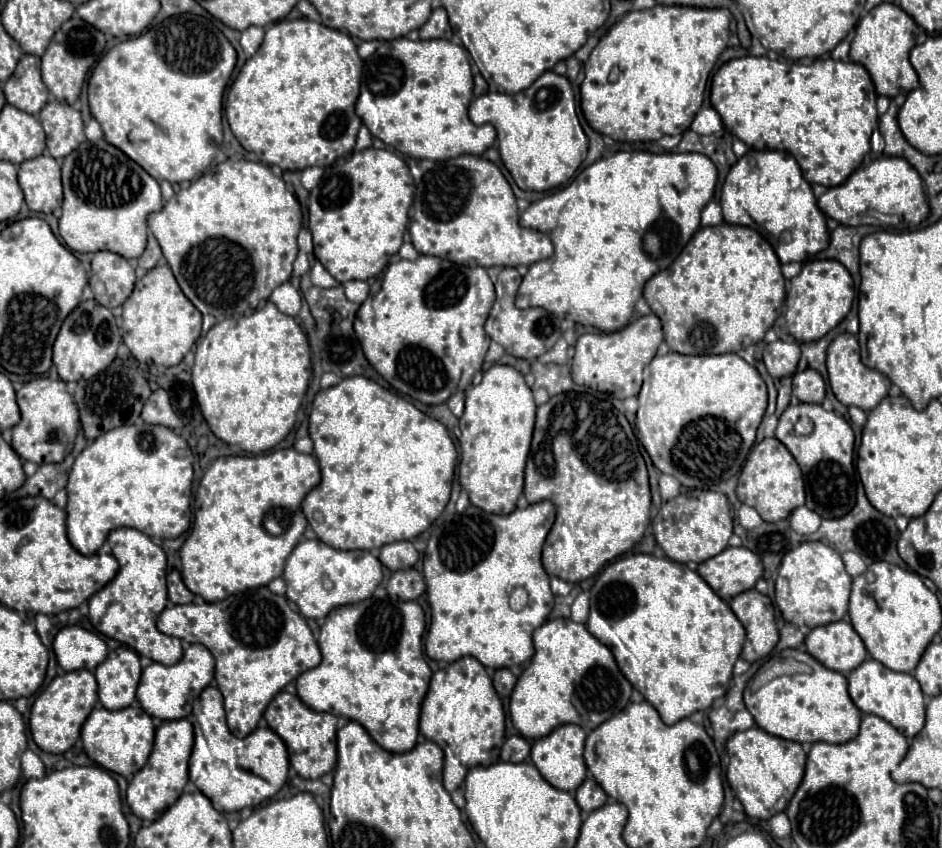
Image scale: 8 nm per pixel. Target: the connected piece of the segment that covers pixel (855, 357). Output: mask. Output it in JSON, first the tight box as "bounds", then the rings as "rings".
{"bounds":[827,332,891,412],"rings":[[[847,332],[837,336],[831,342],[831,346],[827,350],[827,370],[829,370],[829,384],[831,384],[831,390],[837,396],[837,400],[845,406],[857,406],[865,412],[873,410],[887,396],[887,392],[891,388],[891,382],[887,380],[887,376],[883,376],[881,372],[877,372],[861,362],[857,338]]]}

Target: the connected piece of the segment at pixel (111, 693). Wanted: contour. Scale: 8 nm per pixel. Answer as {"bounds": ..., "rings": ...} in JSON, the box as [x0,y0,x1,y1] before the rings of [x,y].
{"bounds":[95,646,141,710],"rings":[[[125,646],[109,652],[107,660],[97,666],[95,678],[99,684],[99,700],[107,710],[131,706],[141,678],[139,654]]]}

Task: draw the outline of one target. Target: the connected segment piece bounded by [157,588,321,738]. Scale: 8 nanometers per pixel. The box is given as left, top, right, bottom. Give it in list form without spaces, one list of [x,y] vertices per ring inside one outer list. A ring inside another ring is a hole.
[[[255,588],[233,594],[221,602],[183,604],[165,608],[159,614],[157,628],[189,644],[205,644],[215,659],[215,680],[223,698],[229,730],[243,738],[249,736],[261,720],[267,704],[299,674],[321,662],[319,646],[303,616],[289,606],[285,596]]]

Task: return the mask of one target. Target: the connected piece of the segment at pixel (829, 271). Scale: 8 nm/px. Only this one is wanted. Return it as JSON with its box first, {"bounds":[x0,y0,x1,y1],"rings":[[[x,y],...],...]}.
{"bounds":[787,260,855,342],"rings":[[[813,260],[805,262],[799,276],[791,280],[791,290],[787,292],[787,332],[797,342],[813,342],[823,338],[833,330],[851,310],[855,292],[853,280],[847,268],[837,260]]]}

